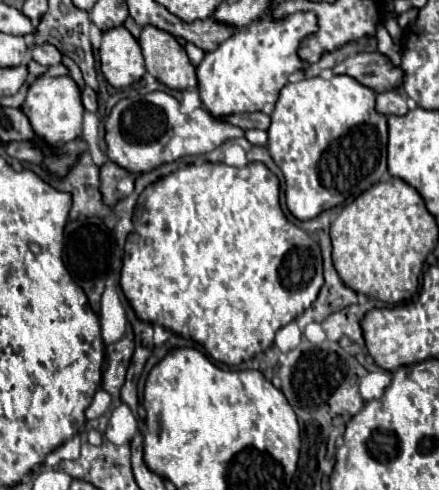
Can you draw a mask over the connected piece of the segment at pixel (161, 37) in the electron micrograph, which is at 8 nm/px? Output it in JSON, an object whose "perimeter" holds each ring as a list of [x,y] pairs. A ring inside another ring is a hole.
{"perimeter":[[[149,24],[141,28],[139,44],[145,56],[145,68],[151,76],[171,90],[197,88],[195,68],[175,36]]]}

